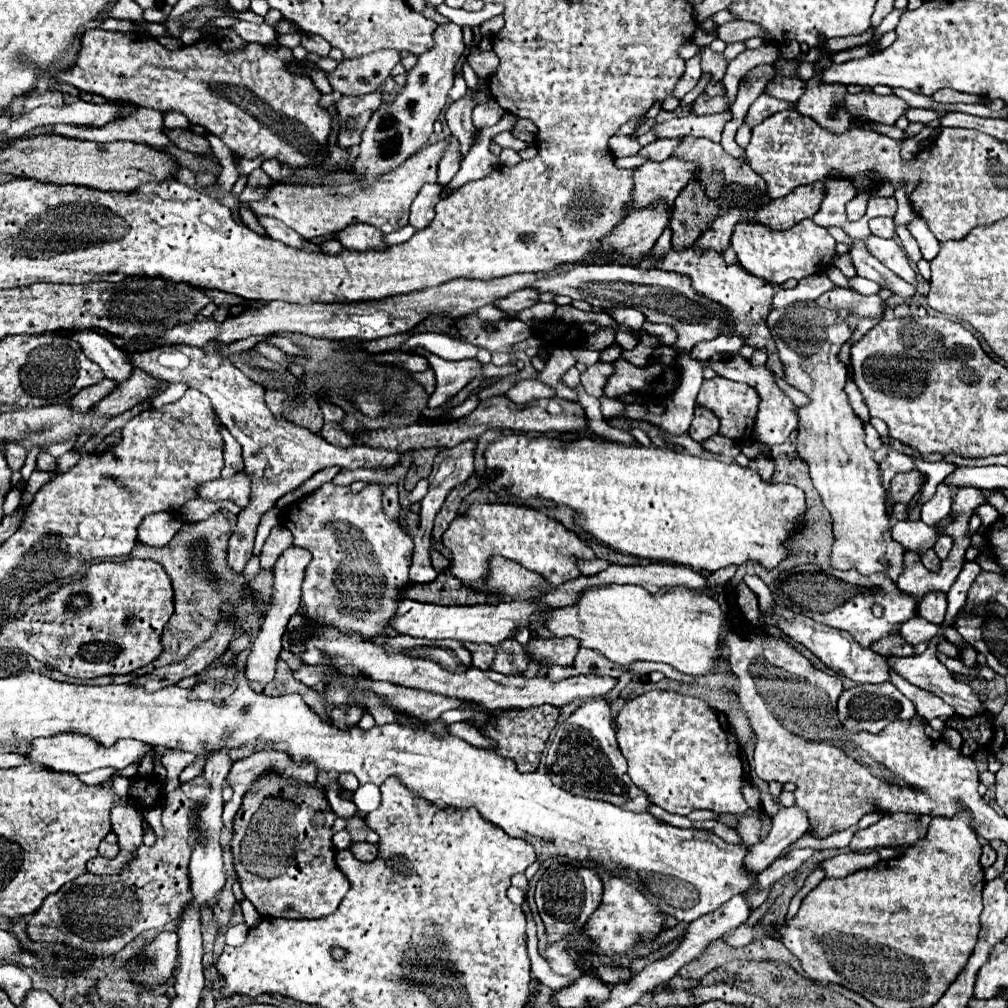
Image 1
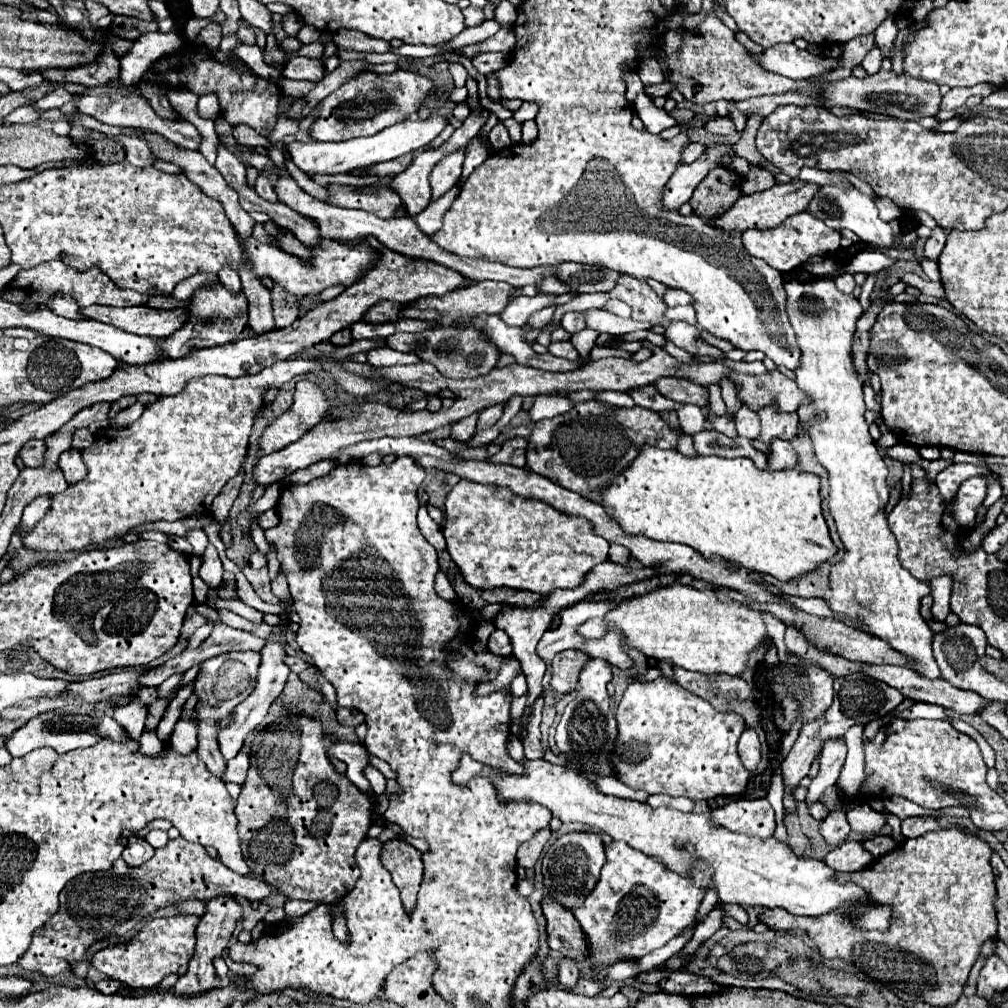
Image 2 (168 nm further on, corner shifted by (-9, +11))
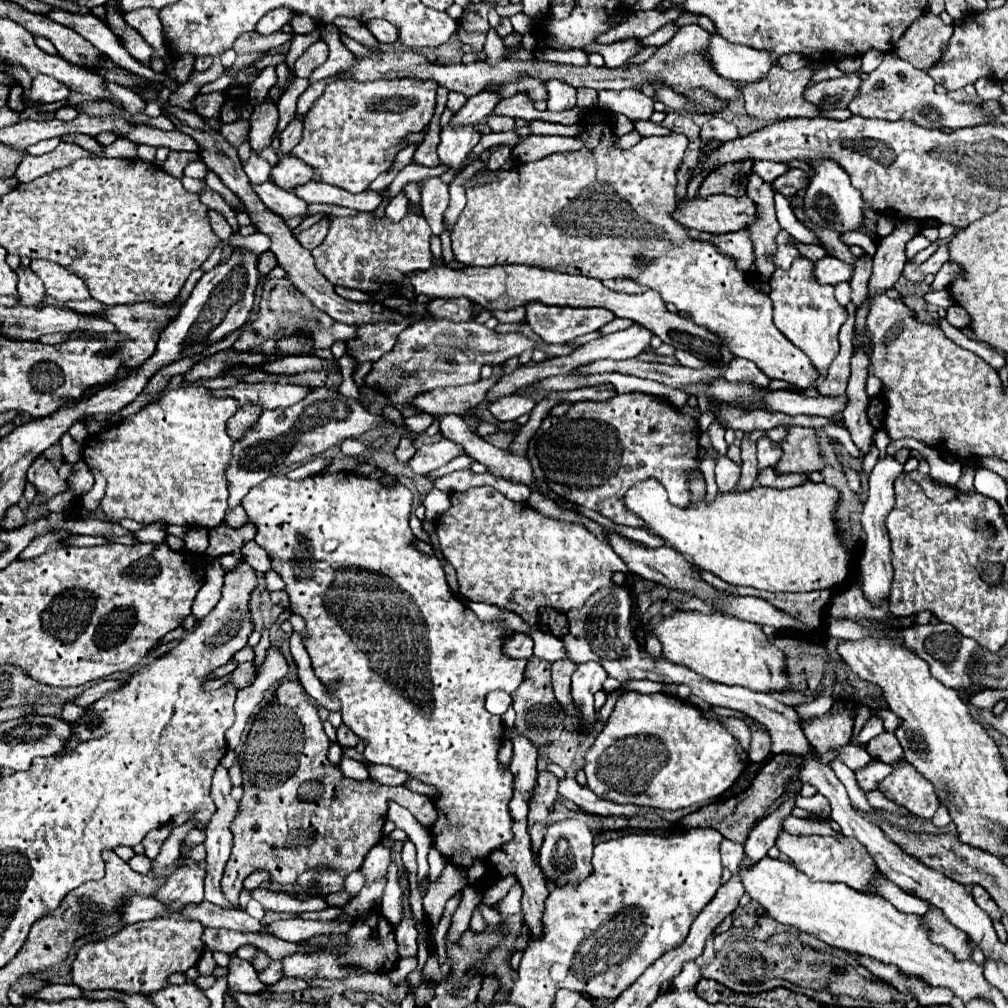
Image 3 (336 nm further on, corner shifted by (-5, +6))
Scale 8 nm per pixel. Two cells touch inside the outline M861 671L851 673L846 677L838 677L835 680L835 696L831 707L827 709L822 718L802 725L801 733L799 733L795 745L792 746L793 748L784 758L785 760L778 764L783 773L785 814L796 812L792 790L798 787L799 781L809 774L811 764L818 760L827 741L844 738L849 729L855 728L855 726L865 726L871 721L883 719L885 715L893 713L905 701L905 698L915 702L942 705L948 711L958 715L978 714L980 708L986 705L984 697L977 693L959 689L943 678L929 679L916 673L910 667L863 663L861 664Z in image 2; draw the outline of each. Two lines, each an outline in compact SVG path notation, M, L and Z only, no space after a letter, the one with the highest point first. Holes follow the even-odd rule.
M863 663L861 664L861 671L865 673L867 677L873 677L873 679L877 679L878 681L884 681L887 685L899 689L900 693L903 693L907 699L912 699L912 701L915 702L942 705L948 711L958 715L978 714L980 708L986 705L984 697L979 696L977 693L959 689L943 678L929 679L920 673L916 673L915 670L910 669L910 667Z
M863 672L851 673L846 677L838 677L835 680L834 689L835 696L831 707L827 709L822 718L802 725L801 733L799 733L799 738L795 741L795 745L792 746L793 748L784 758L785 760L778 764L783 773L785 814L796 812L792 790L798 787L800 785L799 781L809 774L811 764L818 760L827 741L844 738L849 729L855 728L855 726L865 726L871 721L883 719L885 715L893 713L906 698L903 693L900 693L899 689L887 685L884 681L867 677Z

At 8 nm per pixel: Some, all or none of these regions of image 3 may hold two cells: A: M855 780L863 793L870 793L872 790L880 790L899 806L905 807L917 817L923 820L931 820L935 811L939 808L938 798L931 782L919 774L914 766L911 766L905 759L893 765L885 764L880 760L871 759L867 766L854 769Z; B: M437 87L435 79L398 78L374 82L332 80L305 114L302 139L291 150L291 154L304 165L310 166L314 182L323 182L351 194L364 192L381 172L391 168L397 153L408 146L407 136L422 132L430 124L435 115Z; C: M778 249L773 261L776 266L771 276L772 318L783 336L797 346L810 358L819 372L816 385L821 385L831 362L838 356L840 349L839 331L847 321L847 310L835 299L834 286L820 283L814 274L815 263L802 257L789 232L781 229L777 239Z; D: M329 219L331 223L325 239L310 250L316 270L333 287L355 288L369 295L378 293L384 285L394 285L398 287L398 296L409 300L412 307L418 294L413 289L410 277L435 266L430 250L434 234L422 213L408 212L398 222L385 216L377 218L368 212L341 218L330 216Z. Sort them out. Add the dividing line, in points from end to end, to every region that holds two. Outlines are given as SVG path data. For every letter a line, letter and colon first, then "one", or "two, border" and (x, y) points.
A: two, border (892, 765), (890, 774), (879, 785), (882, 790)
B: one
C: two, border (801, 257), (797, 257), (785, 268), (776, 268)
D: one

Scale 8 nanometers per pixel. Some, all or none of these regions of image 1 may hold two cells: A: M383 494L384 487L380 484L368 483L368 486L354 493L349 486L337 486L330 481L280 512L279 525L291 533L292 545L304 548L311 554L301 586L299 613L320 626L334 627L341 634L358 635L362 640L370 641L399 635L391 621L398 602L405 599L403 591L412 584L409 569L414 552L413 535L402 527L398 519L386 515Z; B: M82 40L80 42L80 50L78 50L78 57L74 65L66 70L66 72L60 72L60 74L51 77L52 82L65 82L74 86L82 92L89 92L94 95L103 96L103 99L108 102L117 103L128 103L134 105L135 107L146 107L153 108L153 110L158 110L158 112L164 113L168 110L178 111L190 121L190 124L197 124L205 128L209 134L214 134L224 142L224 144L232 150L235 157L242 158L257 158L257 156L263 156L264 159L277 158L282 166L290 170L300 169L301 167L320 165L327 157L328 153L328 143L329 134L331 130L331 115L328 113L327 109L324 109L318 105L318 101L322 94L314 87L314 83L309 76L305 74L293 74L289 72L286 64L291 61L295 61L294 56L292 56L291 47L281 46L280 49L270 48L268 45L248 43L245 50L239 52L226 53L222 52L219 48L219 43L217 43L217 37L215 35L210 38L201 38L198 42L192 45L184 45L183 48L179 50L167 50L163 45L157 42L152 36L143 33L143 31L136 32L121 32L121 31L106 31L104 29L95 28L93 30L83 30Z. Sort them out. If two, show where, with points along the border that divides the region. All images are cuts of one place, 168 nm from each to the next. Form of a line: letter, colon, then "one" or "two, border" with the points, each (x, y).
A: one
B: one

